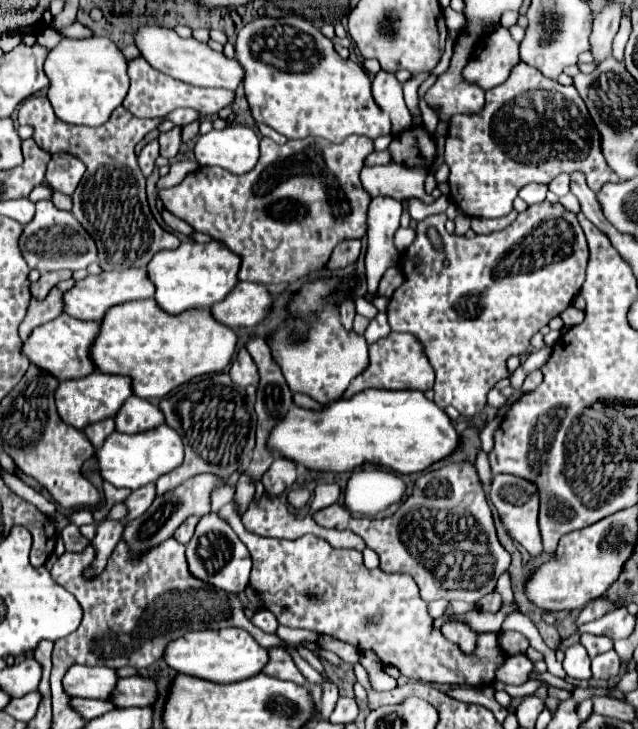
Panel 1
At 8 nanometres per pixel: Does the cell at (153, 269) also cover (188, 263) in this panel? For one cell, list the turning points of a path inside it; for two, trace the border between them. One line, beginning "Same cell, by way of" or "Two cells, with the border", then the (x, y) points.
Same cell, by way of (165, 275)

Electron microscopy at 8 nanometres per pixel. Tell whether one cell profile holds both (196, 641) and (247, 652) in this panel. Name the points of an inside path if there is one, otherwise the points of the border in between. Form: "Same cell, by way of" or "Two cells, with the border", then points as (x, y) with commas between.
Same cell, by way of (219, 649)

